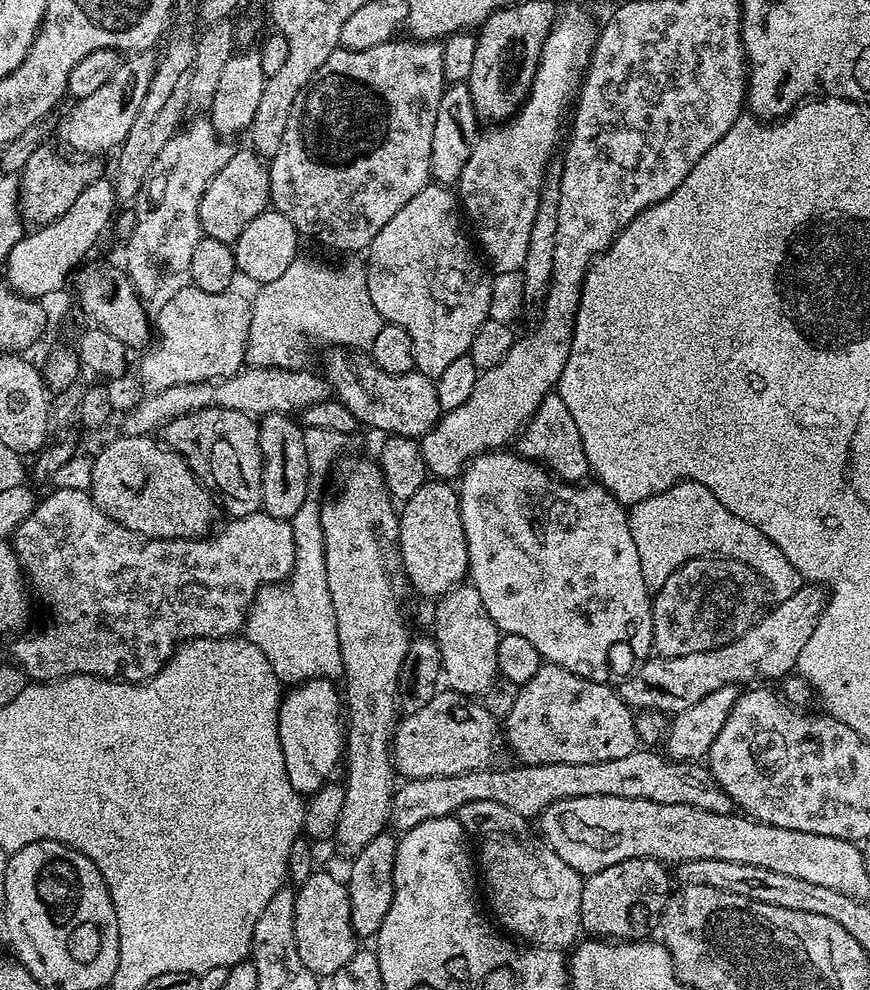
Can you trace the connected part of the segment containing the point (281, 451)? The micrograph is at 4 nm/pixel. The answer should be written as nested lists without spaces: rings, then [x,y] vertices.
[[[268,412],[259,417],[260,437],[258,446],[262,450],[262,502],[261,509],[270,518],[292,521],[294,514],[302,510],[308,493],[308,463],[304,428],[291,415],[283,412]]]

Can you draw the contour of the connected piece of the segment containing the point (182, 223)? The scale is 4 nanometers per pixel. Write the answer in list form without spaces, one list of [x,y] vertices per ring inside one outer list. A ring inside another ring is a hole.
[[[211,119],[185,123],[166,146],[159,151],[142,182],[134,201],[137,221],[134,234],[126,241],[128,264],[126,271],[136,292],[142,298],[149,298],[160,288],[160,271],[187,273],[190,258],[194,255],[198,242],[202,239],[200,231],[200,203],[206,186],[230,162],[233,145],[222,142],[217,136]]]

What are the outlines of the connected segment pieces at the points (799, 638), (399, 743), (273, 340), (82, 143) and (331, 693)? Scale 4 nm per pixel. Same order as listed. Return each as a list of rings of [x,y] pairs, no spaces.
[[[805,583],[793,597],[779,601],[776,608],[770,608],[746,634],[736,637],[726,646],[698,654],[656,656],[654,660],[646,661],[633,676],[618,684],[619,694],[633,710],[648,709],[673,716],[724,685],[744,686],[759,681],[758,678],[783,679],[795,669],[807,639],[814,634],[827,597],[823,585]]]
[[[440,690],[430,698],[426,706],[422,706],[417,712],[405,715],[397,723],[390,745],[392,767],[401,777],[409,780],[476,772],[493,763],[492,755],[496,752],[496,736],[498,740],[498,720],[487,712],[483,703],[462,696],[458,692]]]
[[[297,258],[290,262],[286,274],[274,278],[274,282],[259,285],[257,296],[251,297],[252,317],[250,318],[250,334],[246,346],[245,361],[254,368],[290,368],[300,370],[304,364],[304,336],[308,340],[321,340],[324,346],[367,349],[378,338],[381,318],[378,310],[374,310],[374,302],[370,302],[368,289],[368,273],[356,264],[344,264],[335,268],[332,264],[319,264],[316,260]]]
[[[152,50],[121,59],[118,70],[114,70],[114,75],[97,92],[72,106],[70,114],[61,122],[60,128],[57,127],[57,137],[76,151],[73,153],[82,156],[99,156],[120,147],[146,99],[146,90],[150,90],[157,59],[157,53]]]
[[[331,679],[305,680],[302,684],[289,687],[283,693],[278,710],[278,742],[282,748],[282,758],[290,786],[301,794],[317,792],[325,782],[331,781],[336,767],[341,767],[346,752],[346,728],[342,723],[342,696]]]

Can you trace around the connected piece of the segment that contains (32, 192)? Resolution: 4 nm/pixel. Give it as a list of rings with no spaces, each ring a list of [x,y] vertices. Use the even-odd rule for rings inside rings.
[[[43,146],[34,151],[29,161],[26,162],[24,170],[18,176],[20,181],[20,215],[32,226],[43,226],[62,218],[62,214],[66,214],[66,210],[70,210],[70,206],[74,206],[74,202],[78,199],[78,194],[82,194],[82,190],[86,190],[88,184],[94,183],[96,180],[101,179],[102,176],[99,166],[95,164],[97,162],[95,159],[72,158],[76,160],[67,160],[66,157],[59,156],[50,147]]]

